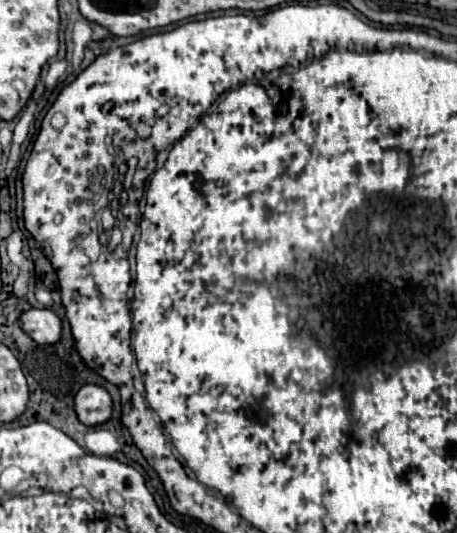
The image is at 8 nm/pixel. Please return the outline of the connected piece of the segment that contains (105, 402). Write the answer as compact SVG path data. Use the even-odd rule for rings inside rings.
M85 384L75 398L77 418L87 426L97 426L111 416L111 396L97 384Z

